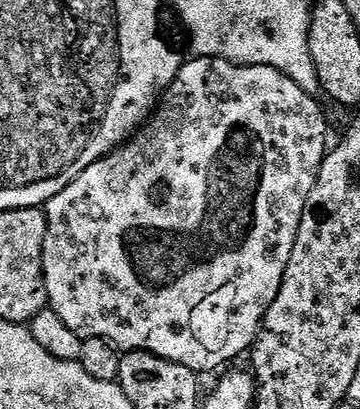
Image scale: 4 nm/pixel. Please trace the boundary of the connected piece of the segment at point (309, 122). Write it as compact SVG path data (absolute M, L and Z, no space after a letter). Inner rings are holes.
M194 56L194 57L193 57L193 58L192 58L192 60L193 60L193 61L189 61L189 60L186 60L186 61L185 61L185 62L184 62L184 64L182 64L182 67L181 67L181 70L179 70L179 71L178 71L178 73L177 73L177 74L176 74L176 75L175 75L175 79L174 79L174 80L173 80L173 81L172 81L172 83L171 83L171 84L169 84L169 88L168 88L168 89L166 89L166 90L165 90L165 92L164 92L164 93L162 93L162 94L161 94L161 96L160 96L160 98L159 98L159 104L158 104L158 106L157 106L157 108L156 108L156 109L154 109L154 110L153 110L153 112L152 112L152 114L151 114L151 116L150 116L150 118L149 118L149 120L148 120L148 121L146 121L146 122L145 122L145 124L144 124L144 125L142 125L142 126L141 126L141 128L140 128L140 129L138 129L138 130L137 130L137 132L136 132L136 133L134 133L134 134L133 134L133 136L132 136L132 137L130 137L130 138L129 138L129 140L128 140L128 141L126 141L126 142L125 142L125 144L124 144L124 145L119 145L119 146L117 146L117 148L116 148L116 149L114 149L114 150L113 150L113 152L111 152L111 153L108 153L108 154L107 154L107 156L106 156L106 157L100 157L100 159L99 159L99 160L97 160L97 161L96 161L96 162L95 162L95 163L91 163L91 167L87 167L87 171L83 171L83 172L82 172L82 173L80 173L80 175L79 175L79 176L77 176L77 177L76 177L76 178L75 178L75 179L74 179L74 181L73 181L73 182L71 182L71 184L69 184L69 185L68 185L68 186L67 186L67 187L63 187L63 191L59 191L59 195L55 195L55 196L54 196L54 197L53 197L53 198L52 198L52 199L51 199L51 200L50 200L50 201L47 201L47 202L45 202L45 204L44 204L44 206L43 206L43 208L44 208L44 211L45 211L45 218L46 218L46 219L47 219L47 231L46 231L46 232L45 232L45 242L44 242L44 243L43 243L43 259L42 259L42 260L41 260L41 262L42 262L42 263L43 263L43 273L44 273L44 276L45 276L45 290L46 290L46 291L47 291L47 293L48 293L48 295L49 295L49 304L48 304L48 308L51 308L51 309L53 309L53 310L54 310L54 311L55 311L55 315L59 315L59 319L63 319L63 323L67 323L67 327L71 327L71 331L75 331L75 335L79 335L79 336L80 336L80 337L81 337L81 338L83 338L83 339L84 339L84 338L87 338L87 337L94 337L94 338L95 338L95 339L107 339L107 340L108 340L108 341L109 341L109 342L110 342L110 343L112 343L112 344L113 344L113 345L116 345L116 346L117 346L117 348L118 348L118 349L120 349L120 350L122 350L122 351L132 351L132 352L135 352L135 353L154 353L154 354L155 354L155 355L159 355L159 356L160 356L160 357L163 357L163 358L165 358L165 359L167 359L167 360L168 360L168 361L171 361L171 362L173 362L173 363L183 363L183 367L191 367L191 371L195 371L195 372L196 372L196 373L198 373L198 375L206 375L206 374L205 374L205 373L209 373L209 372L211 372L211 371L212 371L212 369L217 369L217 368L219 368L219 367L220 367L220 365L225 365L225 364L227 364L227 363L228 363L228 361L233 361L233 360L235 360L235 359L236 359L236 357L237 357L237 356L239 356L239 355L240 355L240 353L245 353L245 354L248 354L248 353L249 353L249 352L250 352L250 350L252 350L252 348L253 348L253 342L254 342L254 341L256 341L256 340L257 340L257 335L258 335L258 333L260 333L260 331L261 331L261 323L262 323L262 321L264 321L264 319L265 319L265 312L267 312L267 310L268 310L268 309L269 309L269 308L270 308L270 307L271 307L271 303L275 303L275 299L276 299L276 298L277 298L277 296L278 296L278 295L279 295L279 291L280 291L280 290L281 290L281 284L282 284L282 283L283 283L283 277L284 277L284 275L285 275L285 272L286 272L286 271L287 271L287 263L288 263L288 262L289 262L289 260L290 260L290 259L291 259L291 251L292 251L292 250L293 250L293 248L294 248L294 247L295 247L295 235L299 235L299 223L300 223L300 222L301 222L301 220L302 220L302 219L303 219L303 207L307 207L307 199L308 199L308 198L309 198L309 196L310 196L310 195L311 195L311 187L315 187L315 179L316 179L316 178L317 178L317 176L318 176L318 175L319 175L319 167L320 167L320 166L321 166L321 164L322 164L322 163L323 163L323 159L324 159L324 158L325 158L325 154L326 154L326 152L327 152L327 144L326 144L326 145L325 145L325 113L324 113L324 111L323 111L323 110L321 110L321 105L320 105L320 103L319 103L319 102L317 102L317 101L316 101L316 100L317 100L317 99L318 99L318 98L317 98L317 97L316 97L316 96L314 96L314 94L312 94L312 93L308 93L308 92L307 92L307 91L303 91L303 87L299 87L299 86L298 86L298 85L297 85L297 84L296 84L296 83L295 83L295 82L294 82L294 81L293 81L293 80L292 80L292 79L291 79L291 78L290 78L290 77L288 77L288 76L287 76L287 75L283 75L283 74L282 74L282 73L280 73L280 72L279 72L279 71L275 71L275 67L267 67L267 66L266 66L266 65L236 65L236 64L235 64L235 63L231 63L231 62L230 62L230 61L224 61L224 60L223 60L223 59L219 59L219 58L218 58L218 57L199 57L199 56Z

